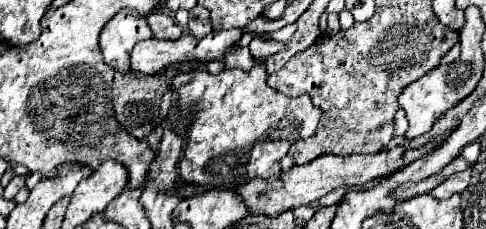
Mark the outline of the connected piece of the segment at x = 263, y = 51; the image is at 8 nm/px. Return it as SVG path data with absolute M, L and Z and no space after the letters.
M254 36L254 40L250 42L248 48L250 48L250 52L252 52L254 58L262 60L264 56L272 56L272 54L284 50L286 44L284 42L276 42L276 40L262 40L260 36Z

